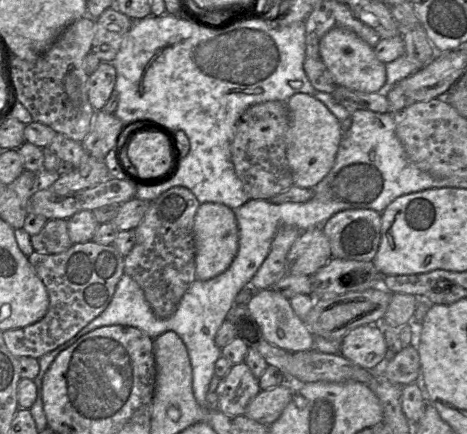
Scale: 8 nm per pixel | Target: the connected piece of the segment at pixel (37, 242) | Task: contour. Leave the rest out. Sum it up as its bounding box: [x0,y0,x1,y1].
[31,220,72,254]

